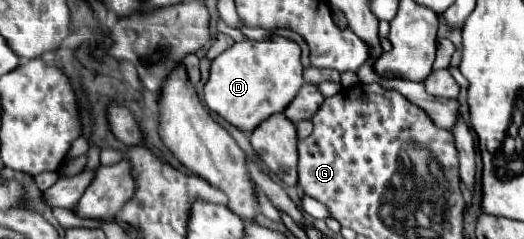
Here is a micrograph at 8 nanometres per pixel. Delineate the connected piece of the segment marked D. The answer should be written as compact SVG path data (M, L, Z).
M270 36L260 42L234 42L212 62L208 82L204 84L204 100L208 108L228 124L244 132L252 132L262 120L286 110L304 84L302 72L300 46L288 38Z

